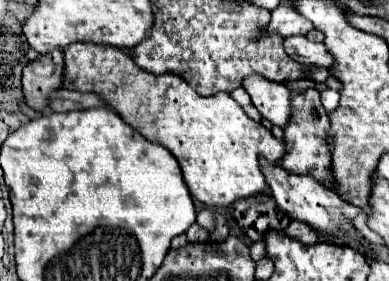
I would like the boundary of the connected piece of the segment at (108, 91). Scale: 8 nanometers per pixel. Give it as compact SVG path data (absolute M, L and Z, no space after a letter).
M73 43L63 53L65 53L63 87L101 95L121 115L121 119L129 123L133 129L137 129L145 139L169 149L183 171L183 179L187 183L191 197L209 207L229 207L239 199L247 199L269 191L269 185L261 173L261 159L269 163L279 163L285 157L285 147L261 123L255 123L251 117L247 117L247 113L229 93L219 91L215 95L201 97L181 77L169 73L153 75L141 71L133 63L131 55L127 55L127 51L109 45Z

